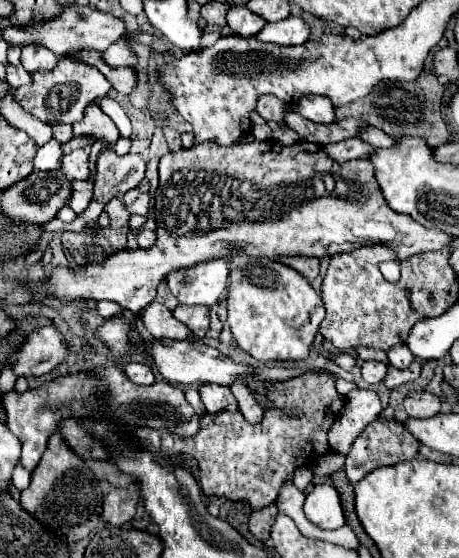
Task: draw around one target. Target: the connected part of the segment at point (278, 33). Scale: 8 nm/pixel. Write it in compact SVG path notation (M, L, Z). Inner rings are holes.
M289 16L285 20L265 24L265 28L257 34L257 38L263 42L273 42L283 46L303 44L309 40L309 36L311 36L309 24L301 16Z

